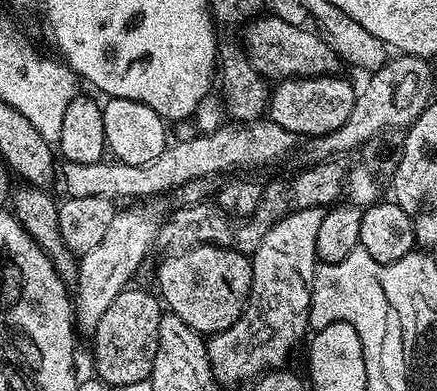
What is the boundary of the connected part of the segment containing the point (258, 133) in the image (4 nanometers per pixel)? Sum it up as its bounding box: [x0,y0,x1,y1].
[63,120,299,200]

